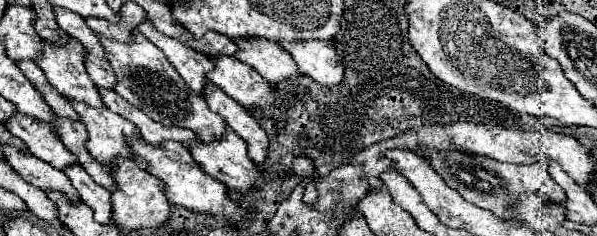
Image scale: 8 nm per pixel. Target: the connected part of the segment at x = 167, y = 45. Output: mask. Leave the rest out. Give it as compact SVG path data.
M143 21L137 25L139 33L143 33L153 45L157 45L165 57L169 59L169 63L177 69L177 73L187 81L187 85L195 91L195 93L203 93L203 87L207 83L207 73L213 69L213 63L209 57L191 51L191 47L185 47L185 43L165 37L161 35L161 31L157 31L149 21Z

